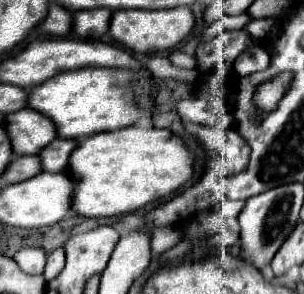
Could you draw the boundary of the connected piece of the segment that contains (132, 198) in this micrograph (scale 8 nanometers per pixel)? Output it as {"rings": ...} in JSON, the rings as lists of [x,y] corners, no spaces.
{"rings":[[[128,126],[116,132],[88,136],[72,152],[70,172],[76,180],[72,208],[80,216],[108,218],[132,214],[174,194],[194,174],[194,158],[186,142],[166,128]]]}

